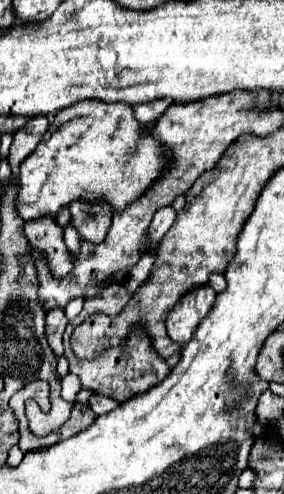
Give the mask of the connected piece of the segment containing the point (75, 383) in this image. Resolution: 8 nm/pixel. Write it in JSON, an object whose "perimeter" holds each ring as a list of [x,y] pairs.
{"perimeter":[[[69,373],[69,375],[65,375],[65,377],[61,379],[61,397],[63,397],[65,401],[75,403],[79,391],[81,391],[81,381],[79,381],[79,377],[75,377],[75,375]]]}

